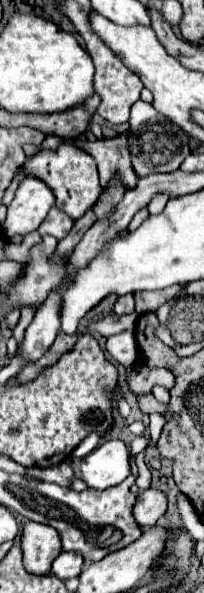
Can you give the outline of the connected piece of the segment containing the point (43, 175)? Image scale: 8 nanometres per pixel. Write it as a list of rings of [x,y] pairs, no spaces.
[[[61,143],[57,149],[41,147],[29,161],[23,163],[21,171],[25,173],[25,177],[37,177],[41,181],[47,181],[49,189],[55,195],[55,205],[65,211],[71,219],[83,217],[83,213],[97,203],[101,193],[95,159],[71,143]]]

